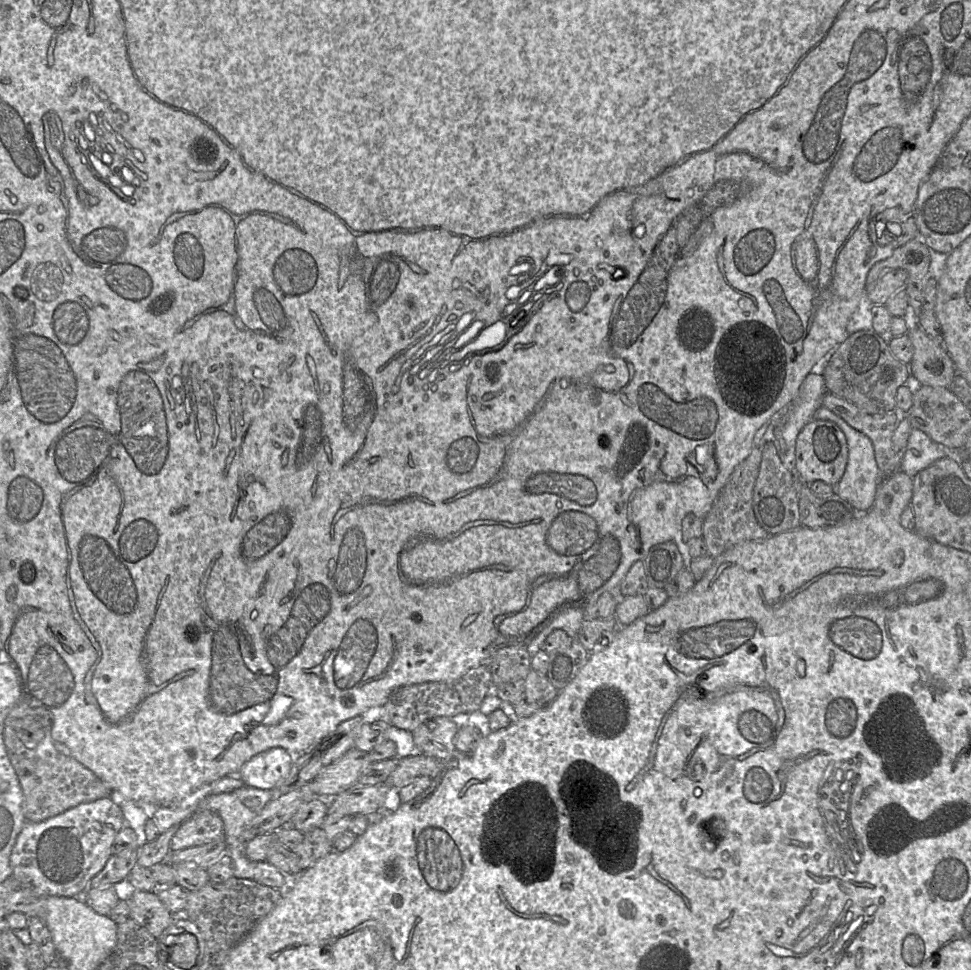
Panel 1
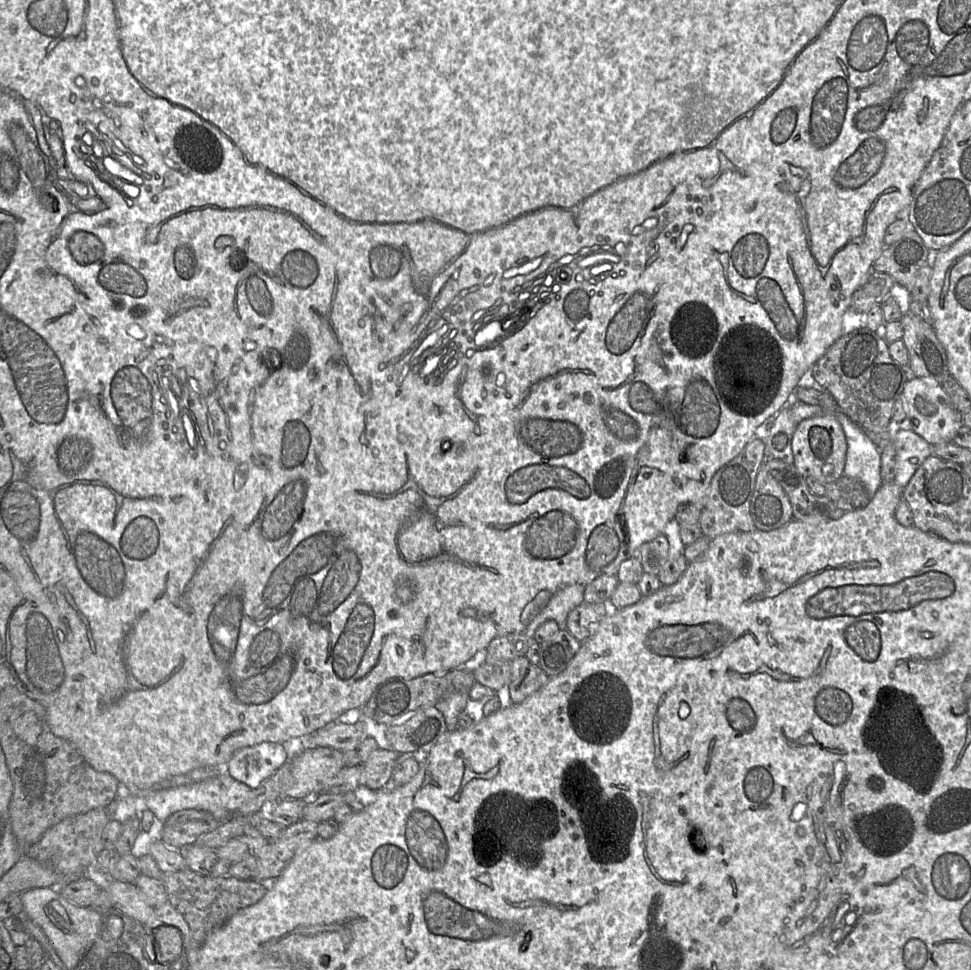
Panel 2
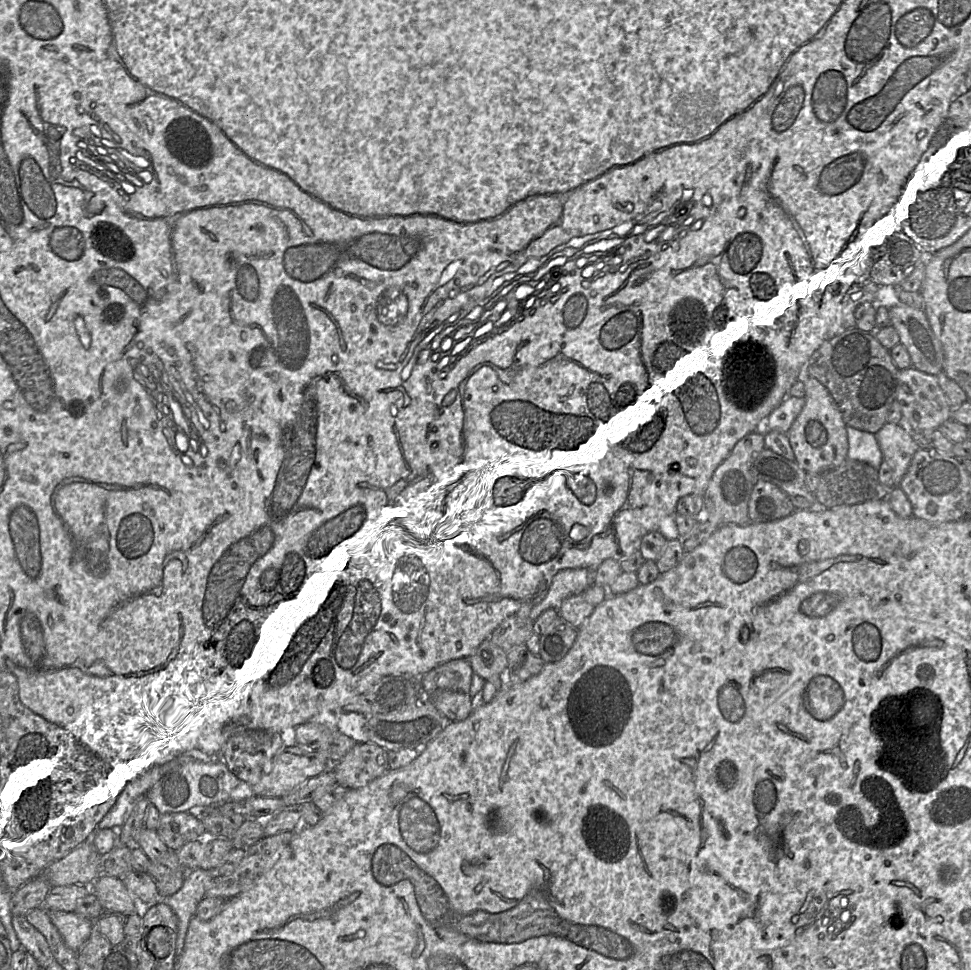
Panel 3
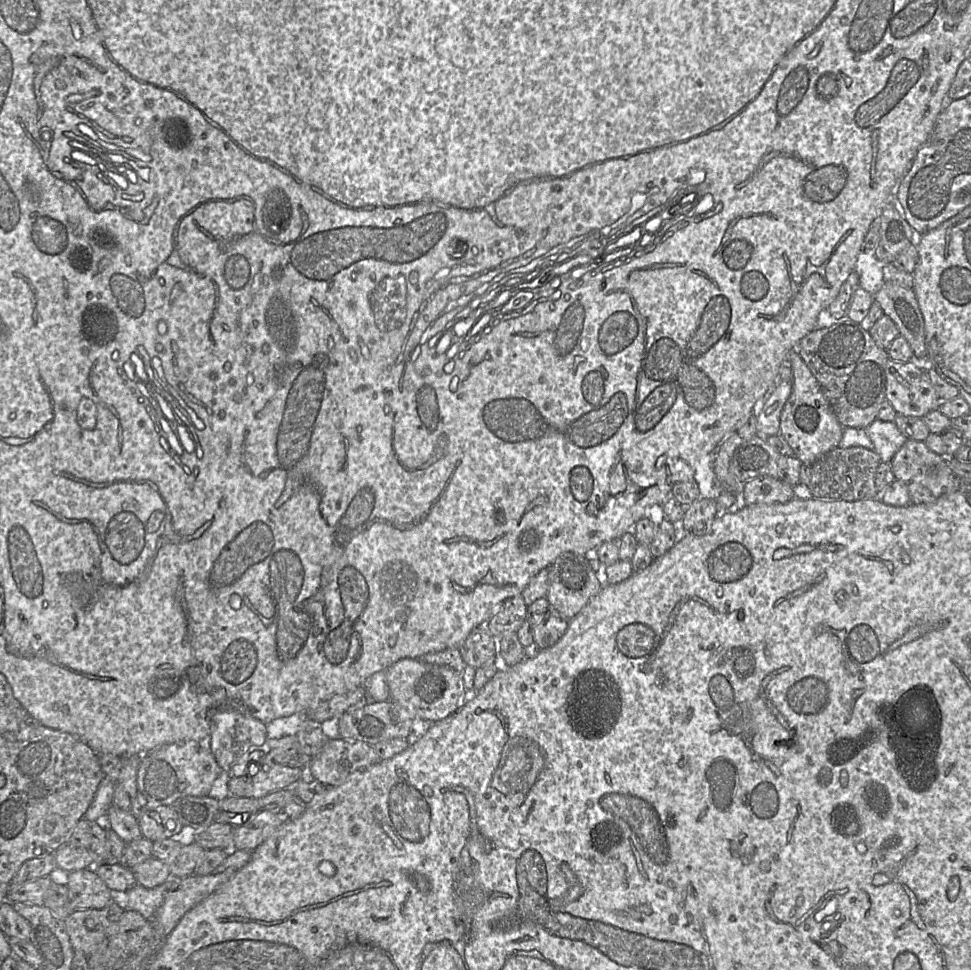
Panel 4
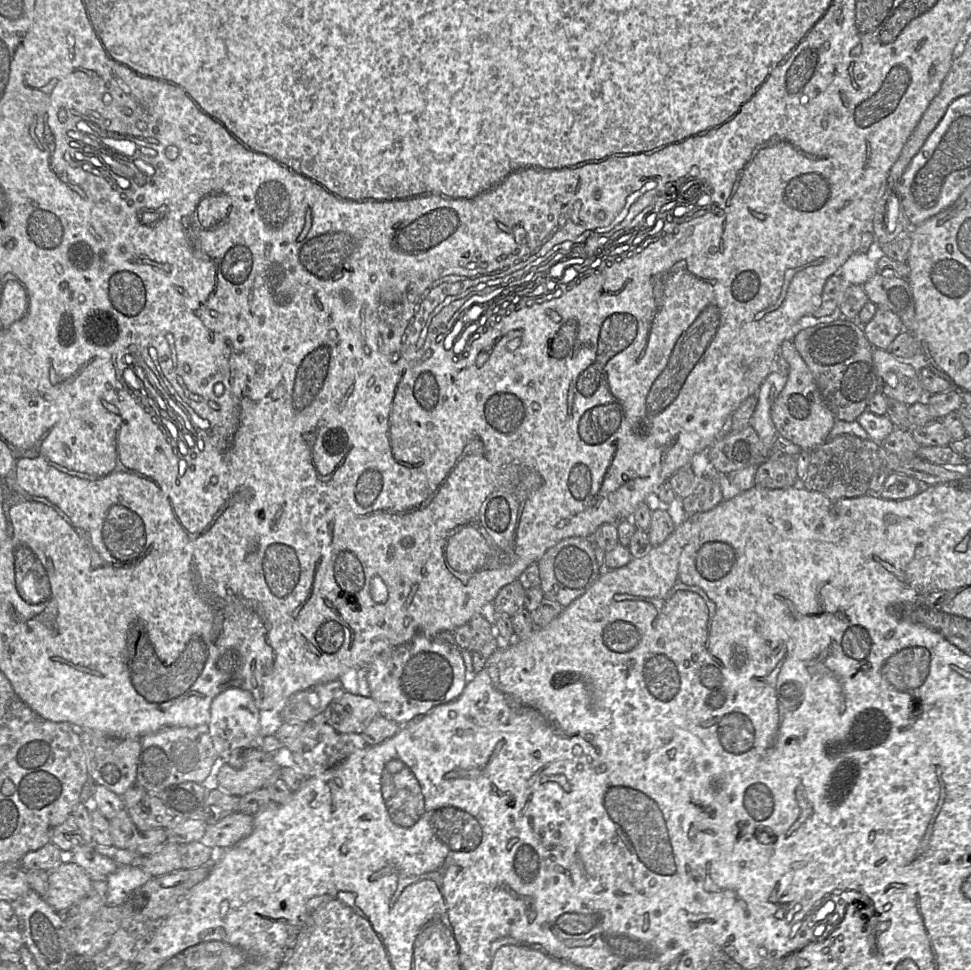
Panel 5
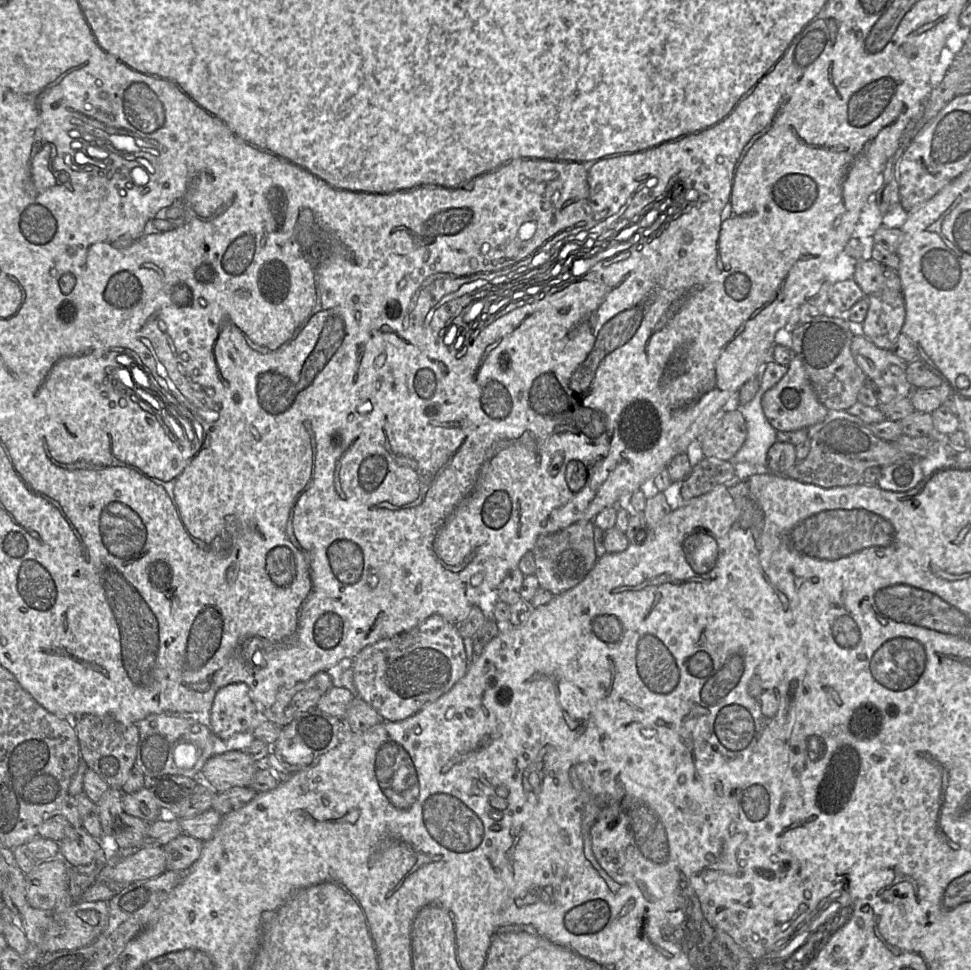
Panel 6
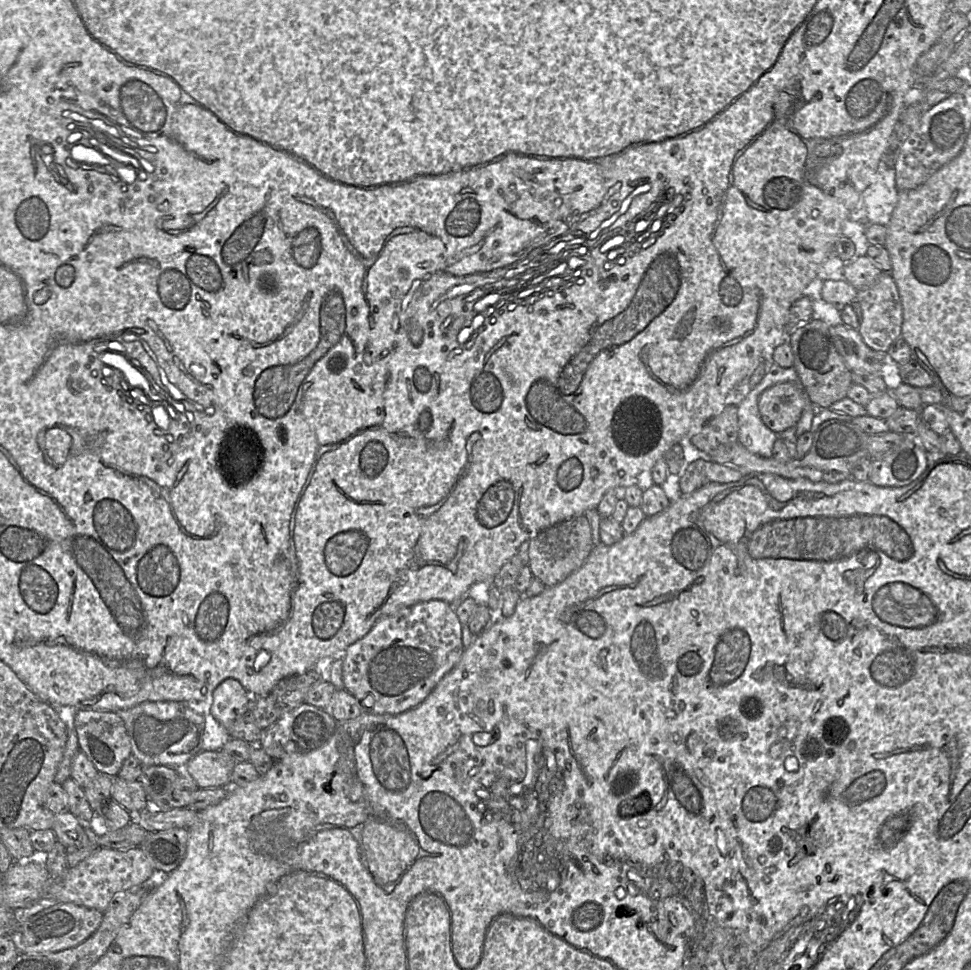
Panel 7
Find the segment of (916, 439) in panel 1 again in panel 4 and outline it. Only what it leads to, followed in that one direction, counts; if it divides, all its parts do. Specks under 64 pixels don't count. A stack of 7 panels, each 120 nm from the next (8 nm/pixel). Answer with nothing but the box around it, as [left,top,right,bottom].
[865,419,907,464]

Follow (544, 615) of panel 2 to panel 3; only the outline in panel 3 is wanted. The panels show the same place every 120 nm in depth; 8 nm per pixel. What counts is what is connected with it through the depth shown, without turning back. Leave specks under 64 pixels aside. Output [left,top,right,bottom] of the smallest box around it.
[529,568,589,621]

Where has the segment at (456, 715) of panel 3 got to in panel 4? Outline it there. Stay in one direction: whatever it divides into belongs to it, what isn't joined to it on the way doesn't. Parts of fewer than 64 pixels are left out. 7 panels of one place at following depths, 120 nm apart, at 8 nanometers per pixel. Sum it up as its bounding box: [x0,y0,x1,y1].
[385,658,470,727]

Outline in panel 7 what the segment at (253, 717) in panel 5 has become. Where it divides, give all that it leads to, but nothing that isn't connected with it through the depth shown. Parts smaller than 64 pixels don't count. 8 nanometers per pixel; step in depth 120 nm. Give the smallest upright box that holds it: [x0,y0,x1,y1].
[211,678,250,727]

